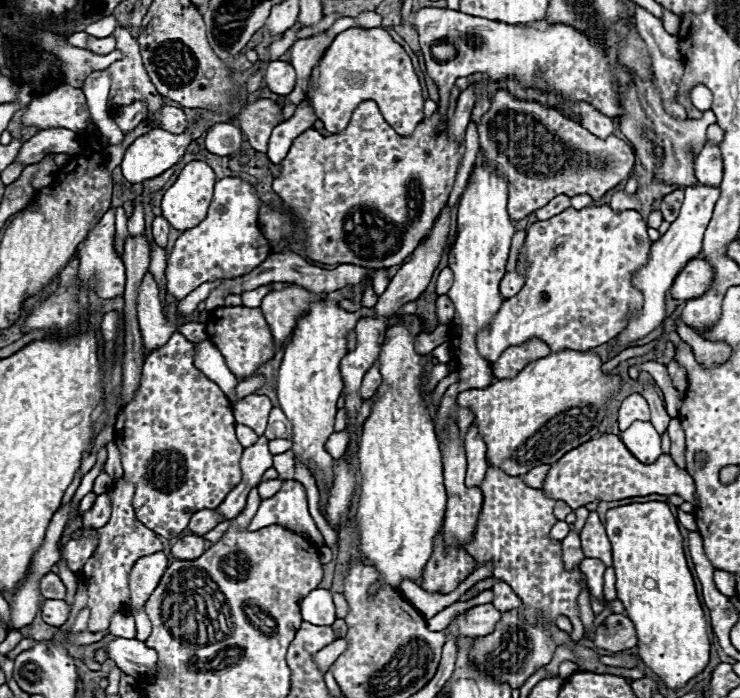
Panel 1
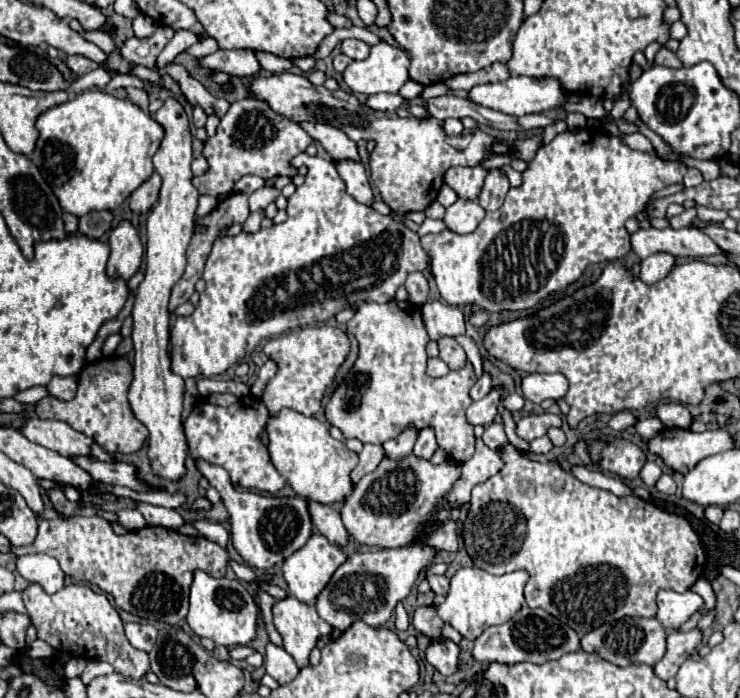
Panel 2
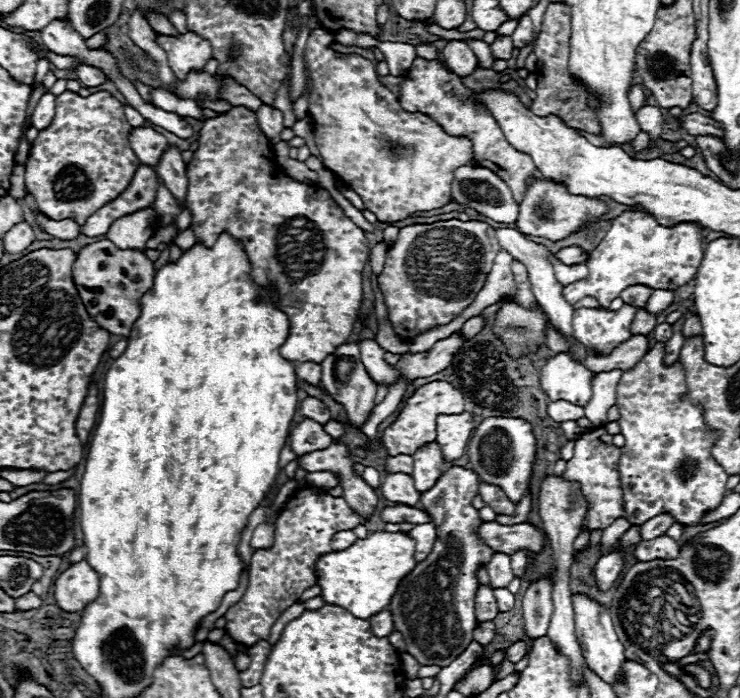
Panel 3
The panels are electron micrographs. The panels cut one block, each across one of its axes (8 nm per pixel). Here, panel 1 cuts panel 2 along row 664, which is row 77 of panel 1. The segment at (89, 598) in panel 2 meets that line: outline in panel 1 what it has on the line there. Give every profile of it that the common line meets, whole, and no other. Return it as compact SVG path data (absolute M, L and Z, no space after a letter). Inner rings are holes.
M118 26L114 32L116 38L116 48L122 50L126 56L118 62L110 64L110 74L112 74L112 86L110 86L110 98L108 98L108 110L114 112L116 106L130 104L134 100L142 100L148 106L148 116L152 118L156 112L162 110L164 106L164 96L160 96L150 82L136 38L124 28Z

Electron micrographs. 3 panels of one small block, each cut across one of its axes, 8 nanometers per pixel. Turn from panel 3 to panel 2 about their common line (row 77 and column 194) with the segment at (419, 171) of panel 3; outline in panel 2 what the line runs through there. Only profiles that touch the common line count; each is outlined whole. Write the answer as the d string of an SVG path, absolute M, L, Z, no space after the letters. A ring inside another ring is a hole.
M299 154L291 164L295 168L306 166L308 174L306 182L288 198L288 220L284 224L262 228L256 234L240 232L238 236L230 236L228 228L222 228L214 240L204 270L206 290L200 294L194 314L178 316L170 330L174 374L182 378L222 374L232 364L250 356L262 338L272 338L298 326L326 322L338 312L348 308L356 310L368 300L388 302L396 290L404 286L410 272L424 272L430 266L430 256L422 248L420 236L406 228L404 222L382 216L374 208L348 196L344 180L340 180L330 160Z

